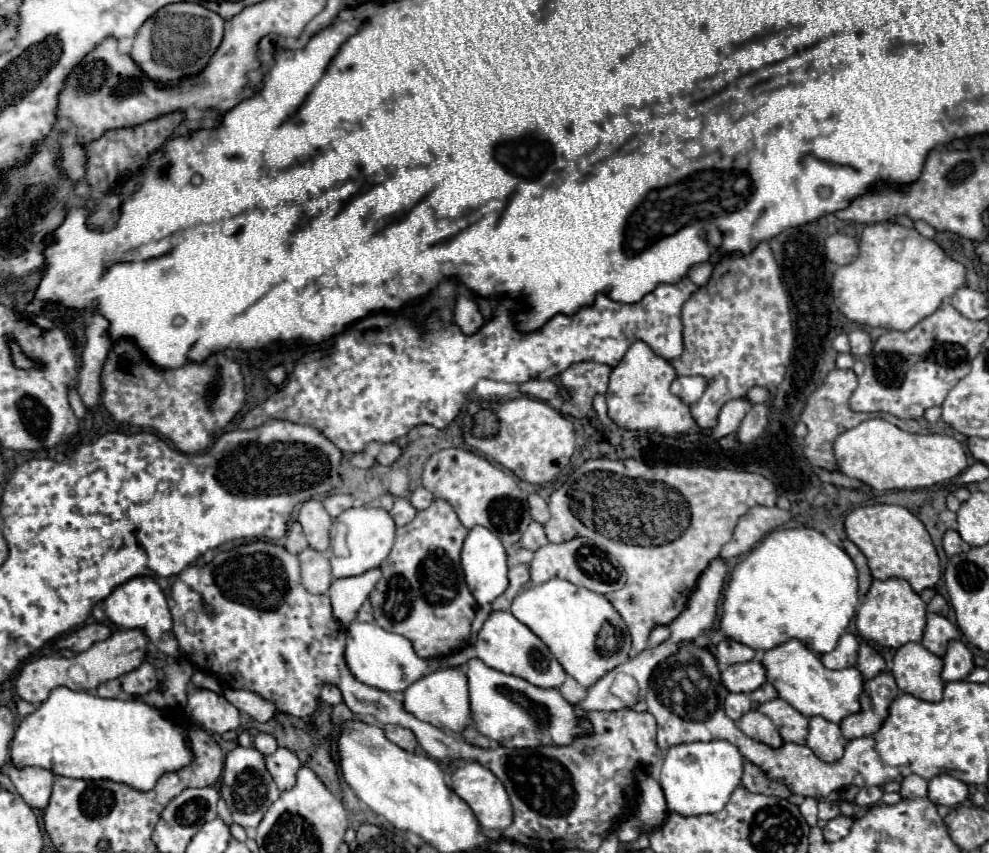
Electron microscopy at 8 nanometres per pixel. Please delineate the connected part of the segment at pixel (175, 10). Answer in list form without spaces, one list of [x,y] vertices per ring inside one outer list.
[[[196,3],[166,5],[148,19],[138,35],[130,57],[134,63],[160,87],[176,87],[184,77],[194,77],[204,71],[224,37],[224,19]]]

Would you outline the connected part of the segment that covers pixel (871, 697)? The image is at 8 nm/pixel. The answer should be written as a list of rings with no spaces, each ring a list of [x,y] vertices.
[[[882,671],[880,675],[864,681],[864,691],[860,695],[860,711],[842,719],[840,727],[846,739],[856,739],[872,735],[880,729],[880,723],[888,715],[890,703],[898,697],[898,685],[892,673]]]

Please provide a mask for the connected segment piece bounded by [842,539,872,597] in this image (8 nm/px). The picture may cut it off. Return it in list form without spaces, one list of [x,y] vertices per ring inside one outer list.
[[[844,541],[842,543],[844,551],[850,555],[850,559],[856,563],[856,569],[858,569],[858,583],[860,583],[860,597],[866,595],[866,591],[870,589],[872,585],[872,575],[870,575],[870,569],[868,569],[868,563],[866,563],[866,557],[860,553],[860,549],[852,543],[852,541]]]

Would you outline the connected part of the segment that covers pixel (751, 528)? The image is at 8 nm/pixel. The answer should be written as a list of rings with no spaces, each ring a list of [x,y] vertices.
[[[754,507],[752,511],[748,511],[748,515],[738,519],[734,535],[722,547],[720,557],[728,561],[732,557],[746,555],[764,535],[786,525],[790,517],[790,511],[782,511],[778,507]]]

